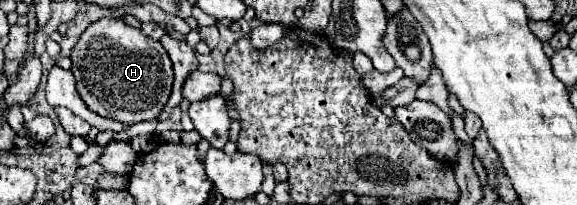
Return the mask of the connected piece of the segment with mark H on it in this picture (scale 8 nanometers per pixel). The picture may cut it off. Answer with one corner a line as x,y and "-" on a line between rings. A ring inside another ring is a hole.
103,17
95,23
91,23
79,41
75,43
71,51
71,73
75,75
77,83
77,93
81,95
83,103
97,115
109,117
115,121
121,121
123,125
133,125
141,121
153,121
161,115
163,107
169,101
171,95
171,85
173,85
173,69
171,69
171,59
163,45
147,35
143,35
141,29
135,29
127,25
123,19
113,19
113,17

